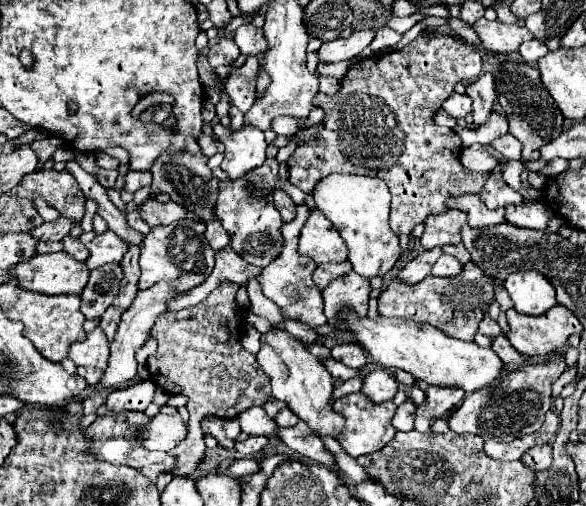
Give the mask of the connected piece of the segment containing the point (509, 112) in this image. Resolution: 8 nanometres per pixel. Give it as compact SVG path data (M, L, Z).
M478 48L484 62L484 72L492 72L496 80L496 94L498 104L506 112L506 120L510 124L510 134L522 142L522 158L524 160L538 160L540 146L554 140L562 132L564 116L558 110L556 102L552 100L550 92L544 88L540 80L540 72L536 66L528 66L518 52L512 54L498 54L484 48Z

